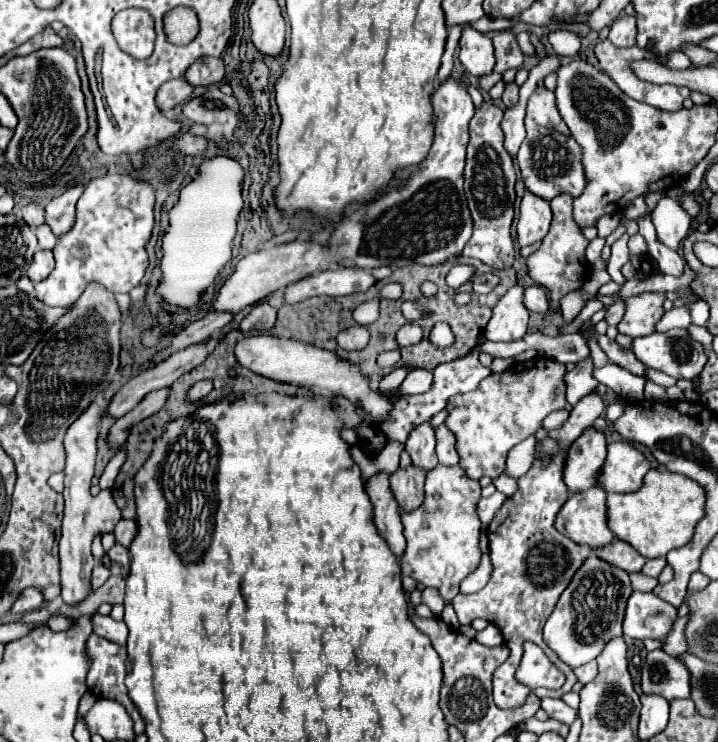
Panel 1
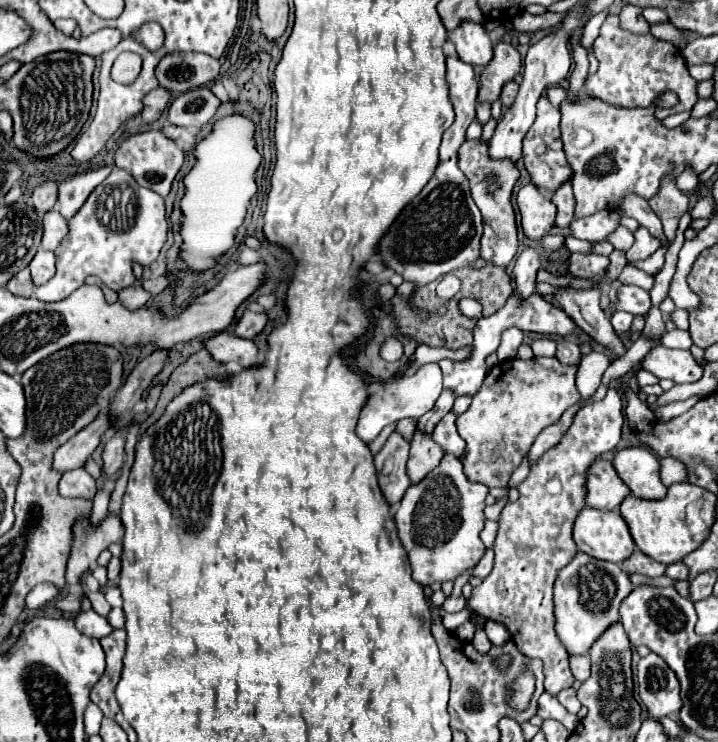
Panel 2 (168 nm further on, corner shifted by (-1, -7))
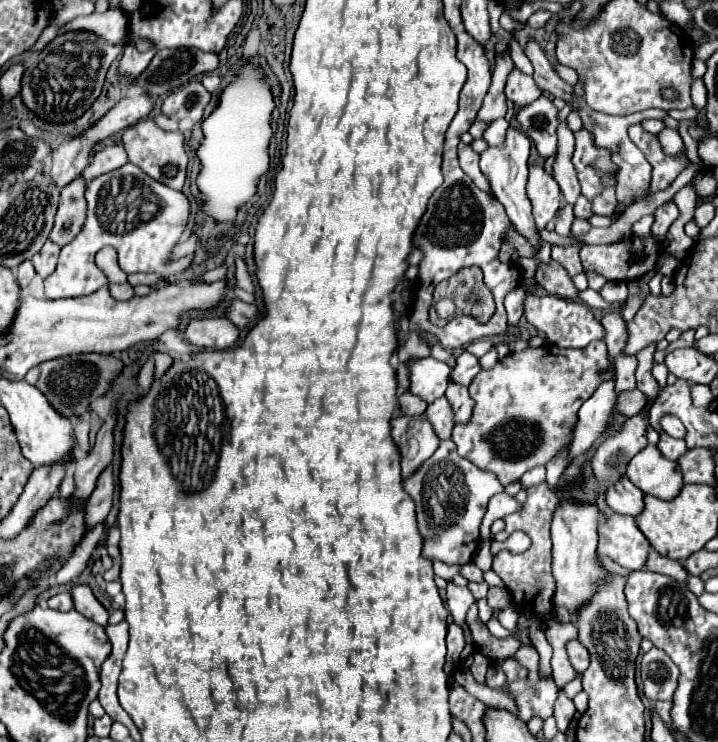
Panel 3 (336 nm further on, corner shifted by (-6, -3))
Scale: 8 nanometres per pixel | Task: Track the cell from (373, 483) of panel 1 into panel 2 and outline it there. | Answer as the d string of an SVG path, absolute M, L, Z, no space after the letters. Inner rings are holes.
M394 432L384 448L374 456L378 484L390 506L396 506L402 500L406 488L410 486L410 480L406 476L408 450L410 444L398 432Z

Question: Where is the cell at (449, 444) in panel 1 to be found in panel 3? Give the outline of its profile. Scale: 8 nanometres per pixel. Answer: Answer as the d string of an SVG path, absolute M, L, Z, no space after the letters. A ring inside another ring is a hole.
M449 376L449 386L447 386L445 396L449 396L449 400L451 400L451 406L455 412L455 422L457 424L467 422L471 416L471 410L473 410L473 400L467 392L467 386L457 386L457 382L453 382Z

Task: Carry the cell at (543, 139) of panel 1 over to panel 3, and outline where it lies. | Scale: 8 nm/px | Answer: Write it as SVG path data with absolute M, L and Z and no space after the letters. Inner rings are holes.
M539 96L529 106L517 110L519 128L535 142L537 152L549 158L557 150L557 108L545 96Z

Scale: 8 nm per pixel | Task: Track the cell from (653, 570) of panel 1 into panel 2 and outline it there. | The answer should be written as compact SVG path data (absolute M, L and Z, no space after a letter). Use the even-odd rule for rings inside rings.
M674 562L674 564L666 566L666 572L664 574L670 576L670 578L674 578L674 580L678 580L678 578L686 580L688 578L688 568L682 562Z

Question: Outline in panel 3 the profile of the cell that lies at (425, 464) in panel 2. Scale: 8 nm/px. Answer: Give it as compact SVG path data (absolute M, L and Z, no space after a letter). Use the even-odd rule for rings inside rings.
M441 396L441 398L437 398L437 402L429 404L425 414L431 420L431 424L441 440L451 438L451 428L455 426L455 422L453 422L453 408L449 406L449 400L445 396Z

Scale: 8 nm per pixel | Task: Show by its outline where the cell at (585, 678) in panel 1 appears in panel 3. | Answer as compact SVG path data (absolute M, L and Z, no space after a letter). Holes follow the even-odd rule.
M579 640L567 642L567 654L569 654L571 666L573 666L579 674L589 666L589 652L585 650L585 646L583 646Z

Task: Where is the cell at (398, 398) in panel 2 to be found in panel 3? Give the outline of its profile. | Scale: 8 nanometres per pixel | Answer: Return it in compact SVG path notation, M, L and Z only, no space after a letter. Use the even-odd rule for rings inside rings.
M427 356L407 362L407 368L409 368L409 390L412 394L425 400L427 404L445 394L449 374L449 366L445 362Z

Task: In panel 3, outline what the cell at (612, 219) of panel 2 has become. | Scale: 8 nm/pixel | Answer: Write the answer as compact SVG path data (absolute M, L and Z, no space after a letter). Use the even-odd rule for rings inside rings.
M579 196L579 200L575 202L575 216L579 218L589 218L593 212L591 212L591 202L585 198L585 196Z

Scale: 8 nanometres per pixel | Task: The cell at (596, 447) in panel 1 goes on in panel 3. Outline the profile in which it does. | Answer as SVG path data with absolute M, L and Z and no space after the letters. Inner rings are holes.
M627 478L615 482L615 486L607 492L607 504L615 514L623 516L639 516L643 512L645 494Z

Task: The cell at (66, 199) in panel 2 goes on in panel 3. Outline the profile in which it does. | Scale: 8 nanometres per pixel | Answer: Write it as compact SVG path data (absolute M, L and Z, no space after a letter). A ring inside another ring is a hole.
M123 142L113 144L113 146L105 146L103 150L99 150L99 152L93 156L93 164L89 164L89 166L85 168L83 178L89 182L89 180L97 178L99 174L117 170L117 168L123 166L125 162L127 162L127 154L125 154Z

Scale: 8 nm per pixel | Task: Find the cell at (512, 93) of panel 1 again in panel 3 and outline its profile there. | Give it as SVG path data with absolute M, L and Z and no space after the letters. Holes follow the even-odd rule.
M513 70L507 76L507 86L505 86L507 98L519 108L519 106L529 106L537 96L541 96L541 90L537 88L535 80L521 70Z

